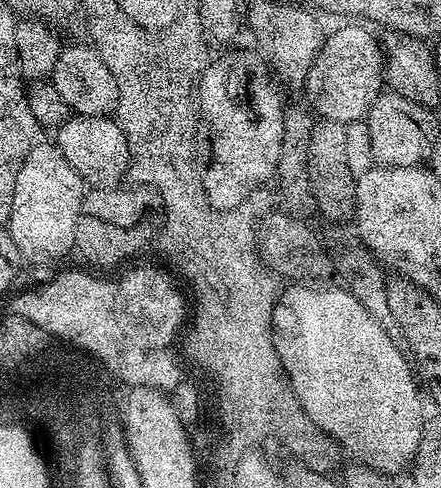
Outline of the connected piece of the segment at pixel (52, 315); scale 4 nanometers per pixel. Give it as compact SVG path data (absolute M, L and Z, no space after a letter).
M134 267L127 273L123 279L101 279L98 275L89 275L86 271L62 271L55 279L50 280L48 283L42 283L39 287L34 287L31 291L19 290L16 294L17 308L22 315L30 316L34 319L34 324L42 324L43 328L49 335L55 335L60 340L65 341L67 344L73 345L75 348L81 349L85 354L93 357L102 366L121 381L123 384L129 385L131 388L137 389L139 387L153 387L163 393L170 389L170 383L174 383L174 379L184 373L183 368L178 365L178 359L174 356L174 338L178 335L178 330L182 327L182 318L187 318L188 303L182 300L182 295L178 292L176 284L170 280L170 275L166 271L161 271L158 267Z

